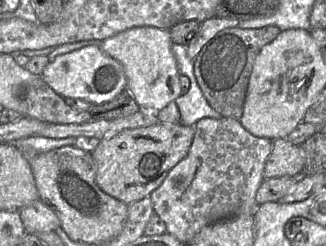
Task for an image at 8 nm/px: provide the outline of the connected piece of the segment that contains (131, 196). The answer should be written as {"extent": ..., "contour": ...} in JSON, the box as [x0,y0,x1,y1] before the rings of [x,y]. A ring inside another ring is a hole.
{"extent":[91,122,195,205],"contour":[[[158,122],[148,127],[126,129],[100,140],[91,152],[97,166],[97,185],[103,192],[127,205],[150,196],[169,171],[187,156],[194,134],[195,126]]]}

